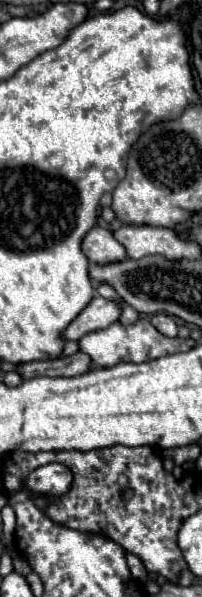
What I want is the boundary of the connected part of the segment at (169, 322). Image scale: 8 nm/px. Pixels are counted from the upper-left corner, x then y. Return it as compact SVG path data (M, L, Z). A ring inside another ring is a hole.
M164 313L152 315L152 317L150 317L150 323L152 323L160 333L164 333L166 337L176 337L176 333L178 333L178 327L176 327L174 319L168 317L168 315L164 315Z

